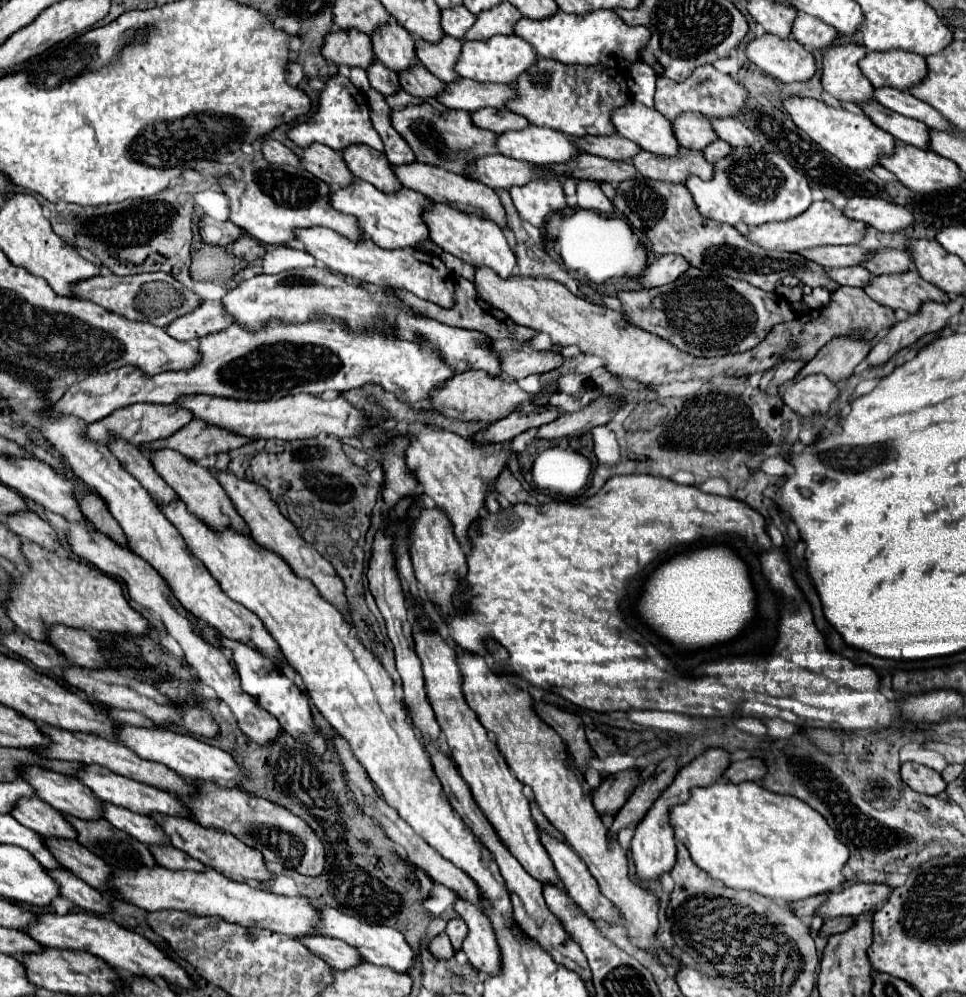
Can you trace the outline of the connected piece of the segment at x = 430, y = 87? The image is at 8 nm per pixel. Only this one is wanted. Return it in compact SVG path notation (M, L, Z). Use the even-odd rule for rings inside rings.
M415 65L413 69L399 73L399 81L409 95L421 99L437 99L437 91L441 91L443 87L443 83L421 65Z

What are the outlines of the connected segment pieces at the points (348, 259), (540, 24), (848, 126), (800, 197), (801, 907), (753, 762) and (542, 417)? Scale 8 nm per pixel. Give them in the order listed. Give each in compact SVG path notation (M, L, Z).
M325 227L313 229L297 229L297 239L305 245L305 249L333 273L341 273L345 277L353 277L361 283L371 283L381 289L395 289L395 291L409 291L419 299L431 301L441 307L451 307L455 303L455 279L445 267L445 263L437 255L423 253L419 249L381 249L371 239L361 243L353 243L347 237L339 235L337 231Z
M559 11L541 21L523 17L515 25L515 35L531 43L541 57L555 59L563 65L605 65L611 57L633 65L641 61L641 49L649 43L651 33L647 27L631 27L623 23L615 11L593 11L583 17Z
M785 99L783 107L795 121L799 129L803 129L815 143L819 143L825 151L835 155L841 163L845 163L849 169L871 169L879 165L879 159L883 155L891 155L895 151L893 135L887 131L881 131L867 115L851 113L847 109L835 109L815 99Z
M735 147L729 157L715 163L715 169L711 181L701 181L699 177L687 179L687 189L691 191L699 213L713 221L727 225L747 223L749 227L757 227L763 223L793 219L813 203L805 177L801 177L783 157L763 149Z
M813 895L813 899L801 899L801 903L797 903L793 907L795 915L799 917L805 917L805 915L813 915L817 911L817 907L827 899L829 895Z
M747 757L745 761L733 761L729 769L723 773L723 779L731 783L743 783L743 781L757 781L765 773L767 767L759 757Z
M541 405L537 409L531 411L515 411L499 421L495 421L493 425L485 427L479 435L475 435L475 439L479 443L487 441L487 443L503 443L503 441L511 441L513 437L517 437L523 431L529 429L537 429L553 419L559 419L561 411L553 405Z

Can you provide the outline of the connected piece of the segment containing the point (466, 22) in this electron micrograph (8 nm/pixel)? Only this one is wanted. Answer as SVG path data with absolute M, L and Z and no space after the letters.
M463 5L441 11L441 27L447 35L451 35L455 39L463 39L465 31L469 31L469 27L473 27L475 19L477 19L477 15L469 13Z

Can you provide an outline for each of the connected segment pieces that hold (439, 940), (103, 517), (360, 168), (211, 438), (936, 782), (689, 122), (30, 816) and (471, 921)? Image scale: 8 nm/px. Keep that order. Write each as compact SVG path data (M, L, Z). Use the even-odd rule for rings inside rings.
M445 933L437 935L431 945L429 945L431 953L437 957L437 959L453 959L455 957L455 951L453 951L453 945L449 943L449 937Z
M79 487L77 497L79 497L81 511L85 513L85 517L87 517L101 533L109 535L115 543L119 543L119 545L125 547L125 545L127 545L125 535L123 535L121 527L117 525L117 521L111 517L109 509L105 507L105 501L103 501L99 495L95 495L95 493L83 493L83 491L85 491L85 487Z
M357 145L347 147L343 151L343 157L357 179L371 183L385 193L397 193L399 189L403 189L401 183L397 183L397 175L393 175L393 167L383 153L373 151L365 145Z
M193 419L185 427L181 427L177 433L173 433L169 439L159 439L155 443L145 443L139 449L141 449L141 453L149 455L151 451L171 447L173 451L177 451L177 453L181 453L187 459L197 463L203 457L241 447L247 441L249 441L247 437L239 437L239 435L229 433L225 429L219 429L219 427L213 427L209 423Z
M901 763L901 779L915 791L925 795L937 795L945 791L945 781L937 771L921 763Z
M685 113L679 115L673 121L673 131L681 147L703 151L709 143L717 141L717 131L713 131L711 119L697 115L697 113Z
M39 797L21 799L11 815L25 827L33 829L41 837L57 837L57 839L71 839L77 841L77 831L61 813L57 813L49 803L41 801Z
M459 897L455 901L455 911L469 927L469 935L463 941L463 951L467 953L469 963L475 967L475 971L489 977L501 973L501 951L489 917L483 915L477 905L471 905Z

